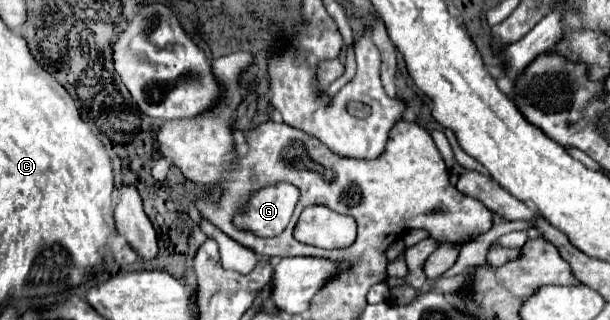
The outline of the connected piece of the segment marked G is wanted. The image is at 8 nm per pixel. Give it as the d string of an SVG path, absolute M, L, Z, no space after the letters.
M276 182L264 186L248 198L244 210L234 214L234 226L262 238L278 236L290 222L298 198L300 190L294 184Z

